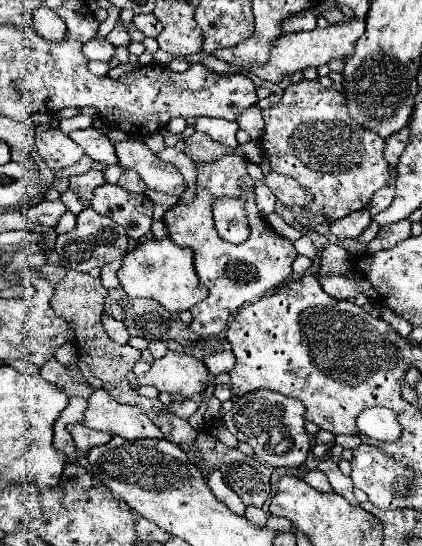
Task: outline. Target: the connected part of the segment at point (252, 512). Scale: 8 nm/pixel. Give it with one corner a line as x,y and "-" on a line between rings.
247,507
247,511
245,511
245,517
249,519
249,521
253,521
255,525
265,525
265,521
267,521
267,515
263,513
263,509
259,509
259,507

